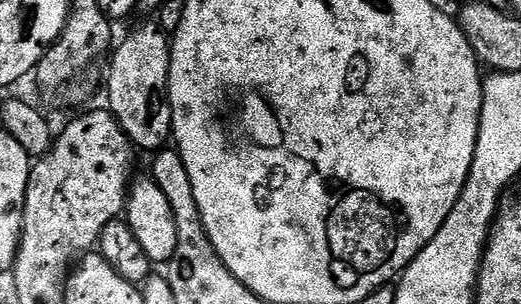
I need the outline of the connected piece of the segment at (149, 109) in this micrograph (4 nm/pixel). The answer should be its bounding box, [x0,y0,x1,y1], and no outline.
[107,23,172,150]

